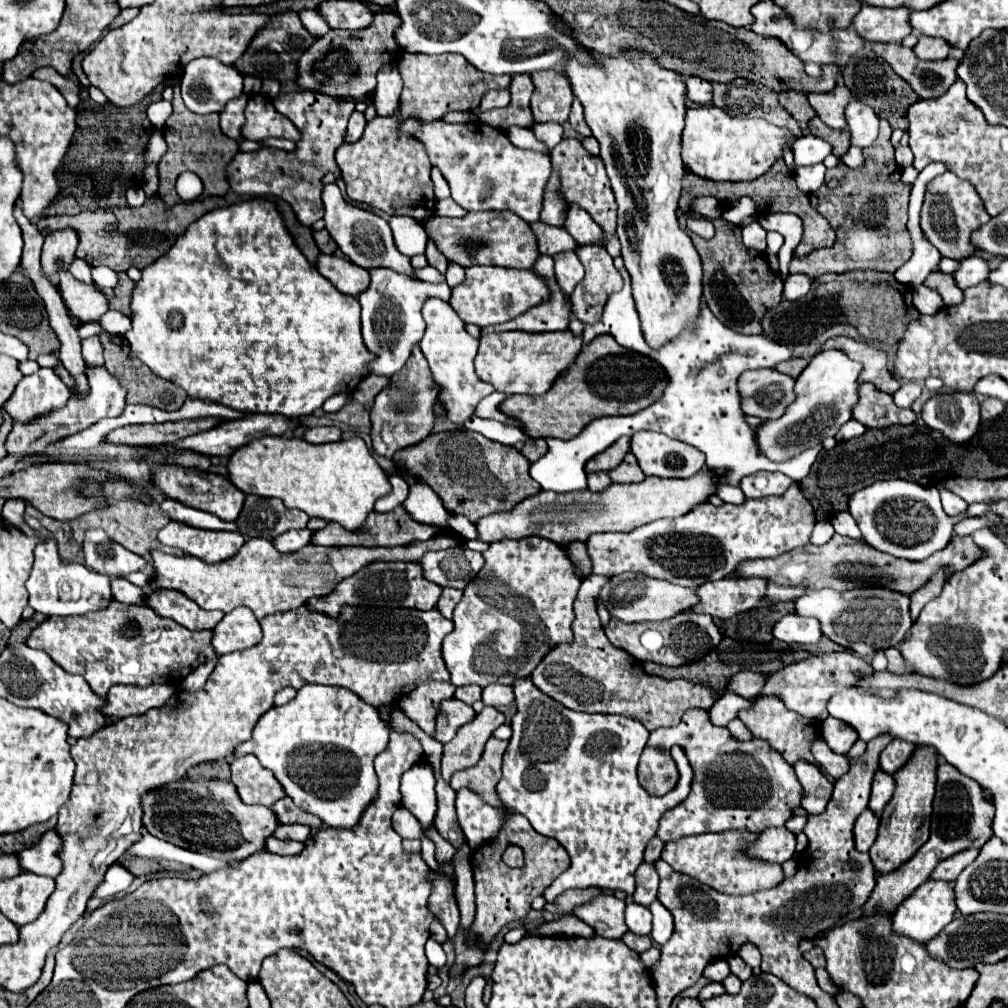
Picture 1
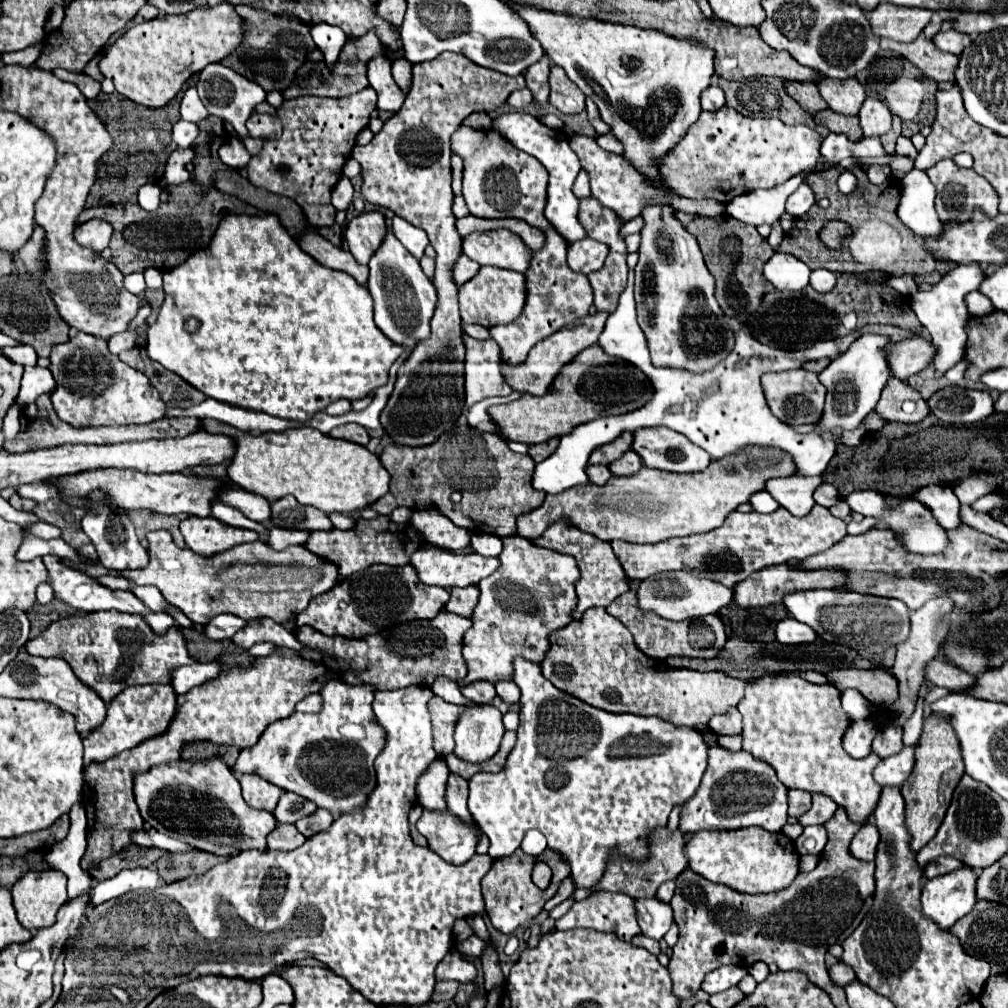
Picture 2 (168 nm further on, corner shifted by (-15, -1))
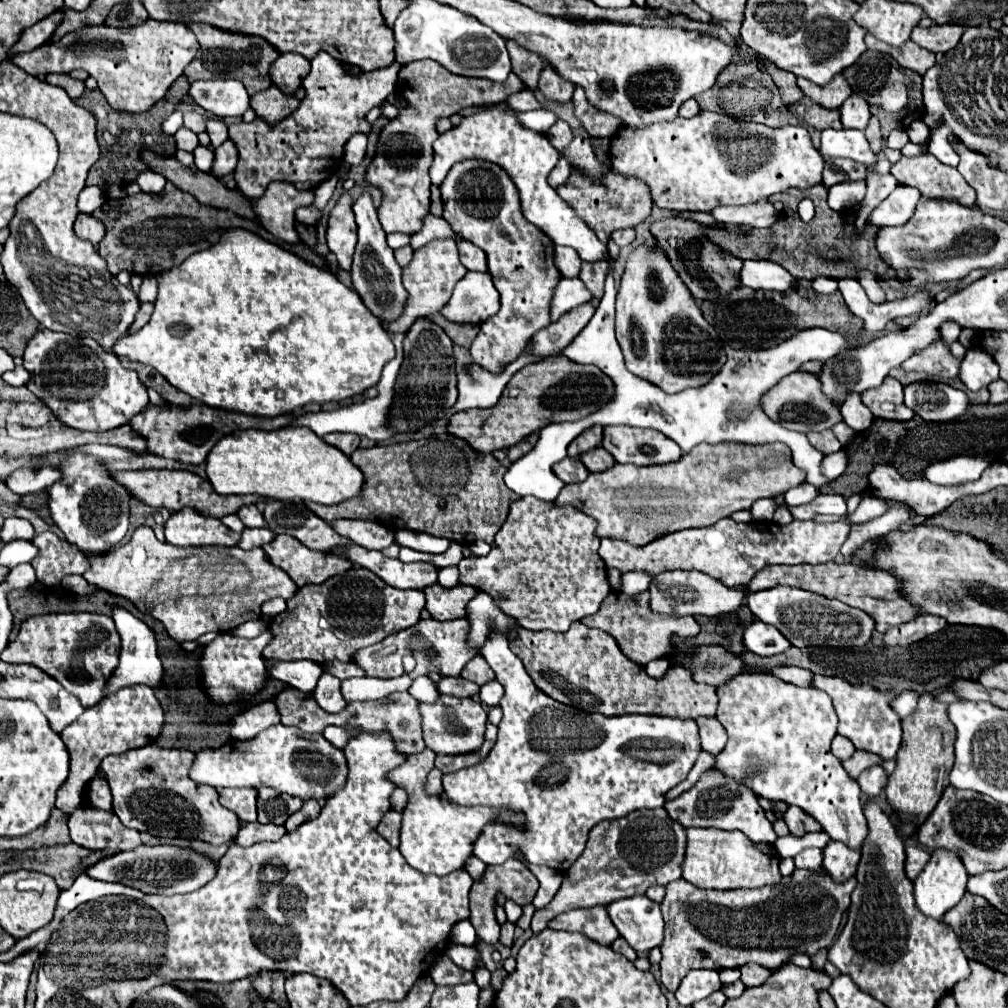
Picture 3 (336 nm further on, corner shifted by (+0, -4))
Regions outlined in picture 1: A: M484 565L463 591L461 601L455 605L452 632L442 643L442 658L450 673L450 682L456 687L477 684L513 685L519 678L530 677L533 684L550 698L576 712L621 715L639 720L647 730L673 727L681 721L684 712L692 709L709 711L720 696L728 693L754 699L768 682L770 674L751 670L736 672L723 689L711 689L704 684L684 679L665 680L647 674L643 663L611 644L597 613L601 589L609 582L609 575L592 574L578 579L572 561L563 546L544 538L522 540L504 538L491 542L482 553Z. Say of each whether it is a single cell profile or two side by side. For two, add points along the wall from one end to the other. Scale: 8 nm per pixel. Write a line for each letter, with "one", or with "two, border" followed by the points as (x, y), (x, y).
A: two, border (582, 579), (573, 602), (570, 640), (555, 645), (536, 664), (530, 672), (530, 676)

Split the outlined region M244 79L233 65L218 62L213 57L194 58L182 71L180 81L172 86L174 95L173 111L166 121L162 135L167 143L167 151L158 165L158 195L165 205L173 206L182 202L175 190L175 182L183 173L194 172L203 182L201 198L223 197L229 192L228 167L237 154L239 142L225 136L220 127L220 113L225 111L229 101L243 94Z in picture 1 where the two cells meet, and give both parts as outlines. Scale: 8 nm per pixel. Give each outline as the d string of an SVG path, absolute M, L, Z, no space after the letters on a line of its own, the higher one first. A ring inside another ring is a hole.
M199 57L186 64L179 83L183 103L188 110L200 115L211 113L220 115L225 111L229 101L233 101L243 94L243 81L242 75L237 73L237 69L234 69L233 65L223 64L213 57Z
M179 82L173 85L172 89L174 92L173 114L168 118L167 126L161 132L164 135L165 143L167 143L167 151L158 165L159 187L157 194L169 207L182 202L175 190L175 182L183 172L189 170L199 176L203 182L203 194L200 199L210 196L223 197L230 190L227 169L238 152L239 142L231 140L222 133L220 115L216 113L200 115L188 110L182 100Z

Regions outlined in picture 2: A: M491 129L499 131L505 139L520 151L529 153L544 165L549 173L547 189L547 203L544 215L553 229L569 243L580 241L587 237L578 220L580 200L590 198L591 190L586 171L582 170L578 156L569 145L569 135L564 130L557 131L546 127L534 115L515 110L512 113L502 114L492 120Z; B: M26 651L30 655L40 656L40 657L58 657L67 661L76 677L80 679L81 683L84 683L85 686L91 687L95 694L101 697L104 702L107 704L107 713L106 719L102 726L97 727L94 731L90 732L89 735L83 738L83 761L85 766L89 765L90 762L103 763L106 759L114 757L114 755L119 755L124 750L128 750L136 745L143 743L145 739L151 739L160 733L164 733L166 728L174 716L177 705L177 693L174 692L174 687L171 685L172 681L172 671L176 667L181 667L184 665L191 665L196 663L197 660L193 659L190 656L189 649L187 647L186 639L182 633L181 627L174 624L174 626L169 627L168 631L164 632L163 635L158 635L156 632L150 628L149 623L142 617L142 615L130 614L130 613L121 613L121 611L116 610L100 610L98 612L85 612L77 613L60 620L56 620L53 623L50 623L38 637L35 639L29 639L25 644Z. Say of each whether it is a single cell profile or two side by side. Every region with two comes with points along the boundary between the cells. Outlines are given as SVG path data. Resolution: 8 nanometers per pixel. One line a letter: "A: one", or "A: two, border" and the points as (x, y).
A: two, border (581, 169), (575, 176), (572, 186), (572, 193), (579, 200)
B: two, border (170, 684), (144, 683), (126, 686), (107, 704)

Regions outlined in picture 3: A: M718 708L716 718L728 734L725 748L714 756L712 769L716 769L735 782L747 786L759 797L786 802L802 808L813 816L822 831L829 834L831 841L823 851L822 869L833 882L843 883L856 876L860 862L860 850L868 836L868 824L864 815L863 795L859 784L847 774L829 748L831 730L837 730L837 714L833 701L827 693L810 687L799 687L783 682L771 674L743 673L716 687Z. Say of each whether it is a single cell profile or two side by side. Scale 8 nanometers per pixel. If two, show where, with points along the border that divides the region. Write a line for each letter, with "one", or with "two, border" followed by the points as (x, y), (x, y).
A: two, border (831, 839), (842, 841), (852, 849), (859, 851)

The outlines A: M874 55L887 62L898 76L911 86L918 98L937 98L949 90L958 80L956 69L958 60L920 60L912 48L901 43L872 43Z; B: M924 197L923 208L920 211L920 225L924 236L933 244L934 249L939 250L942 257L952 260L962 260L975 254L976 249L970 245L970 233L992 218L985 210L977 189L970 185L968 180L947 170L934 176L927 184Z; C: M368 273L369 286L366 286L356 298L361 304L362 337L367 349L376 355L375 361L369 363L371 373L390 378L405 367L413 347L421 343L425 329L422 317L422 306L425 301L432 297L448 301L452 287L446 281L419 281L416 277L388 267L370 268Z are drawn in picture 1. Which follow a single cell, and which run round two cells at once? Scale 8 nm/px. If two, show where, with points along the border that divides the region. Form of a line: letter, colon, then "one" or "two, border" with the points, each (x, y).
A: one
B: one
C: one

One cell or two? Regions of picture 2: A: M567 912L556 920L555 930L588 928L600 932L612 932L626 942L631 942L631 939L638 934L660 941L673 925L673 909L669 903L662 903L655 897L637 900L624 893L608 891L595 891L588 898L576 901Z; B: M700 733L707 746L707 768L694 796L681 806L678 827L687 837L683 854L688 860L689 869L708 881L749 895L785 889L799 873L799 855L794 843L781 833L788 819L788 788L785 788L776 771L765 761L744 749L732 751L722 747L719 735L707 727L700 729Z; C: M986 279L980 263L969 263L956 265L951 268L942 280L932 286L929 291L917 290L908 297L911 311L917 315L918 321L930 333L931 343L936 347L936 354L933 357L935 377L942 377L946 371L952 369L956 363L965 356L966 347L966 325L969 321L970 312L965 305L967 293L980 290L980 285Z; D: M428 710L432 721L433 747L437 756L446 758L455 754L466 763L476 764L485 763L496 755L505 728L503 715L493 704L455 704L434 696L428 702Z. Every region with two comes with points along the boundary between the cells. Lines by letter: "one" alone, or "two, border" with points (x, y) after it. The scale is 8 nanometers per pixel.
A: two, border (637, 900), (634, 905), (637, 924), (641, 933)
B: two, border (780, 832), (771, 832), (757, 825), (750, 825), (732, 830), (698, 830), (687, 837)
C: one
D: two, border (468, 705), (456, 721), (453, 732), (453, 753)

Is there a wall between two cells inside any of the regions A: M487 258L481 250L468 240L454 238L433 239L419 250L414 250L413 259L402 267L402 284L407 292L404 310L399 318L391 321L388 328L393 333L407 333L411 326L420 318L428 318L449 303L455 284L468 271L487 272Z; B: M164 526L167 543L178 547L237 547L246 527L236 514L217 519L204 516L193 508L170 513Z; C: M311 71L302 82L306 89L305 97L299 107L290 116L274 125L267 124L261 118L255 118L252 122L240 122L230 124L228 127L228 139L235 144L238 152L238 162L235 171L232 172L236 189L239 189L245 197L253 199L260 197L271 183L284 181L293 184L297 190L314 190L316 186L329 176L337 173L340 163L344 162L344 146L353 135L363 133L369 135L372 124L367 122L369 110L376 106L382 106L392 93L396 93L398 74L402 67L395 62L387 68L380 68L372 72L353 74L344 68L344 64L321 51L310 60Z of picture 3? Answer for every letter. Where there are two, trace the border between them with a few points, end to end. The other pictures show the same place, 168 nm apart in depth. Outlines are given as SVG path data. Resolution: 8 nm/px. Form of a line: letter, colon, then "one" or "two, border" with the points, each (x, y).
A: two, border (458, 240), (458, 258), (468, 270)
B: two, border (219, 520), (230, 528), (240, 533)
C: one

